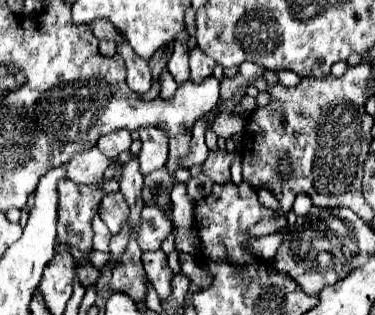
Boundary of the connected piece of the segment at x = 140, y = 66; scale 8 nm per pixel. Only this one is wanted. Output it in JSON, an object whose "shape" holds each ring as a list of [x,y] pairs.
{"shape":[[[119,34],[117,36],[117,54],[125,60],[125,66],[127,66],[127,84],[133,92],[137,94],[145,94],[149,88],[151,88],[151,72],[149,72],[149,66],[147,66],[147,60],[139,58],[131,44],[127,44],[125,36]]]}

